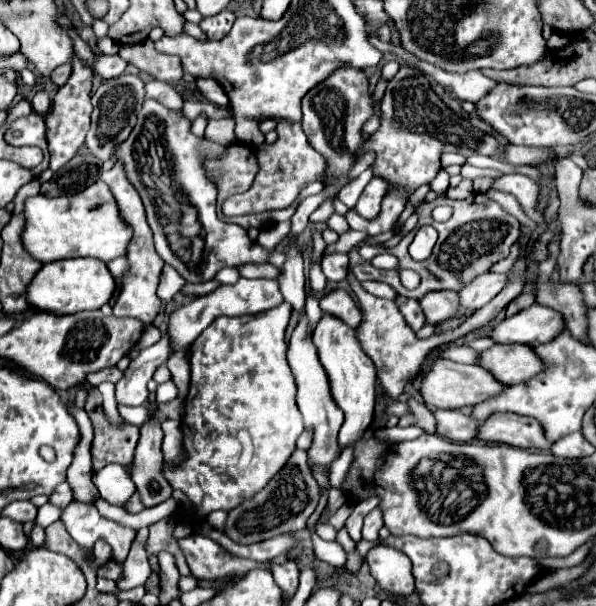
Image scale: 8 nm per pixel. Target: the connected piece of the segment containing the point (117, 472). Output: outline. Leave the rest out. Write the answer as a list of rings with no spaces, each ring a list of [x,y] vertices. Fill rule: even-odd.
[[[110,464],[94,474],[94,484],[100,492],[100,498],[114,506],[124,506],[124,502],[136,492],[136,486],[124,466]]]

